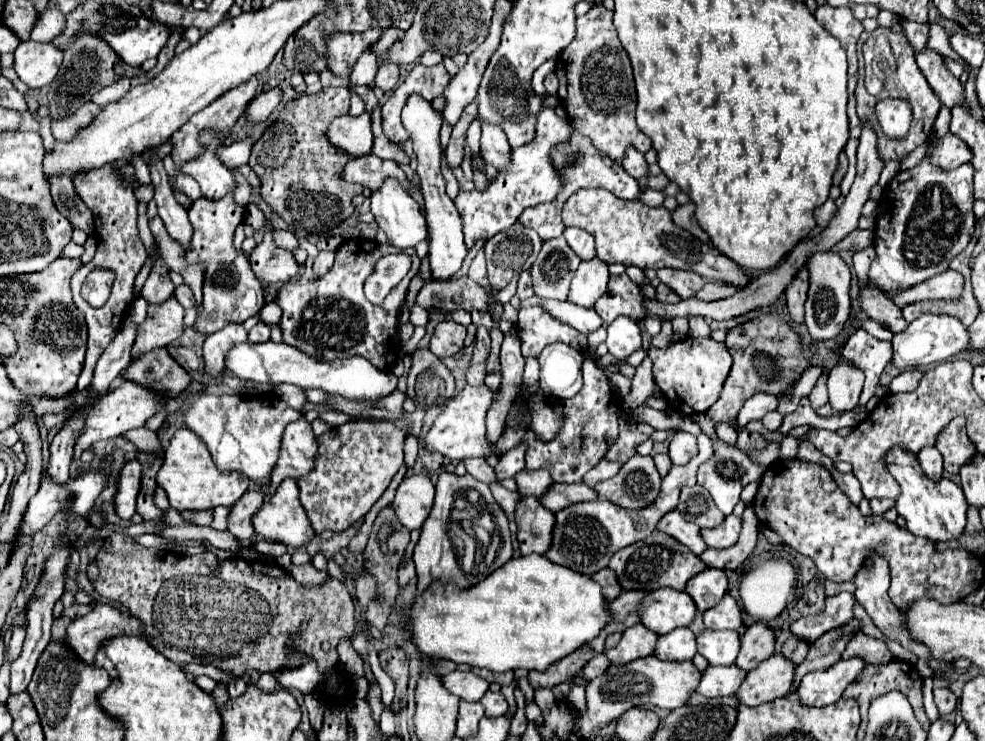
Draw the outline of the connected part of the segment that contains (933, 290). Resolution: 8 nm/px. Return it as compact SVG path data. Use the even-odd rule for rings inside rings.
M947 270L947 272L941 272L921 284L915 284L907 290L897 292L893 296L893 302L899 308L905 308L907 304L921 302L921 300L933 300L933 298L953 300L953 298L959 298L961 288L963 288L963 276L959 276L959 272Z

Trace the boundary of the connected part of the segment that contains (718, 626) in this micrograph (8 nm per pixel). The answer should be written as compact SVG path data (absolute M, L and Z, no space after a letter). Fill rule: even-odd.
M725 594L723 600L703 614L709 630L739 630L743 626L743 614L733 596Z

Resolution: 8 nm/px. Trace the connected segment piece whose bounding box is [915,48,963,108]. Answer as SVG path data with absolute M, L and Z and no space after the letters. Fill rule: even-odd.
M923 48L921 52L915 52L915 58L917 58L919 70L923 72L923 76L927 78L927 82L931 84L933 92L937 94L937 98L941 100L943 106L953 108L955 104L959 104L963 100L963 86L947 70L945 58L941 54L937 54L931 48Z

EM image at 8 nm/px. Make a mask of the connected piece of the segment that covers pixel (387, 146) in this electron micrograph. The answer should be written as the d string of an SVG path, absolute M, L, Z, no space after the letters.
M380 105L372 111L371 121L374 136L372 153L383 159L393 160L399 165L409 164L410 158L406 153L397 144L391 142L385 134L383 134L383 130L381 128L382 117Z

